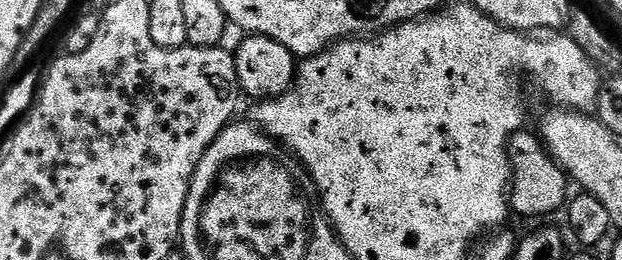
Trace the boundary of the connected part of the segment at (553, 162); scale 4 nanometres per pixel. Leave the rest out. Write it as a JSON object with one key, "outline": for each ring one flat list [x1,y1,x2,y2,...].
{"outline":[[522,130,513,135,509,140,509,164,513,167,513,178,509,190,509,207,512,215,516,216,549,216,566,207,570,199,571,181,561,169,561,163,549,153,540,135,536,131]]}

